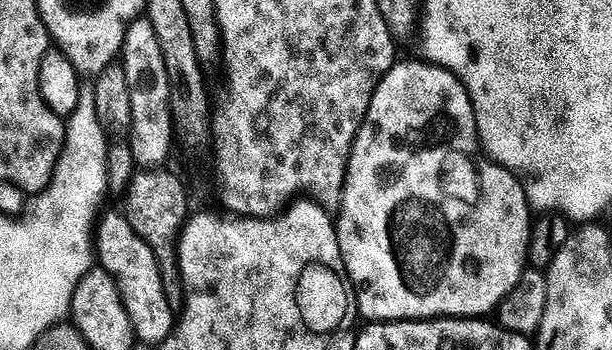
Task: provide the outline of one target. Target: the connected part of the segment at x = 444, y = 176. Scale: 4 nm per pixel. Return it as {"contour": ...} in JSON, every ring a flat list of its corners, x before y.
{"contour":[[457,92,451,100,439,102,435,112,427,118,427,152,421,154,419,164,413,164,413,186,417,186,411,188,415,196,413,210,389,208,381,212,381,192,377,192,379,188,365,188,365,168,361,166,365,162,367,134,355,137,347,179,343,181,343,204,337,214,337,229,346,277,357,287,357,310,367,320,481,318,507,302,528,269,527,254,529,258,533,241,533,206,524,183,508,167,488,157,480,134,469,134,469,146,463,146,461,154,451,152,461,138,461,124,457,124,457,120,476,117,475,103,465,106]]}

